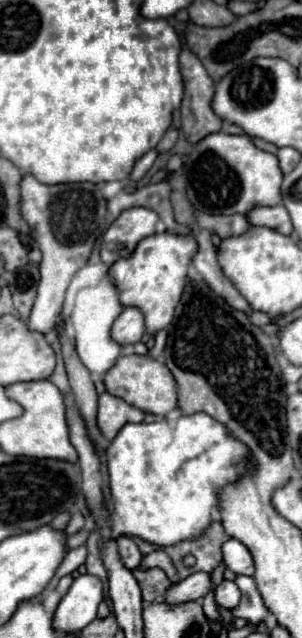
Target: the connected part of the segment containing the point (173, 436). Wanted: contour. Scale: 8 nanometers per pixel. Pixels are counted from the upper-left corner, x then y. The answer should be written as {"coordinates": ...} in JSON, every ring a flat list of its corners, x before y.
{"coordinates":[[204,412,174,422,126,424,104,452,112,502,111,538,128,534,156,546,172,546,202,534,218,506,218,490,238,480,246,454,248,448]]}

